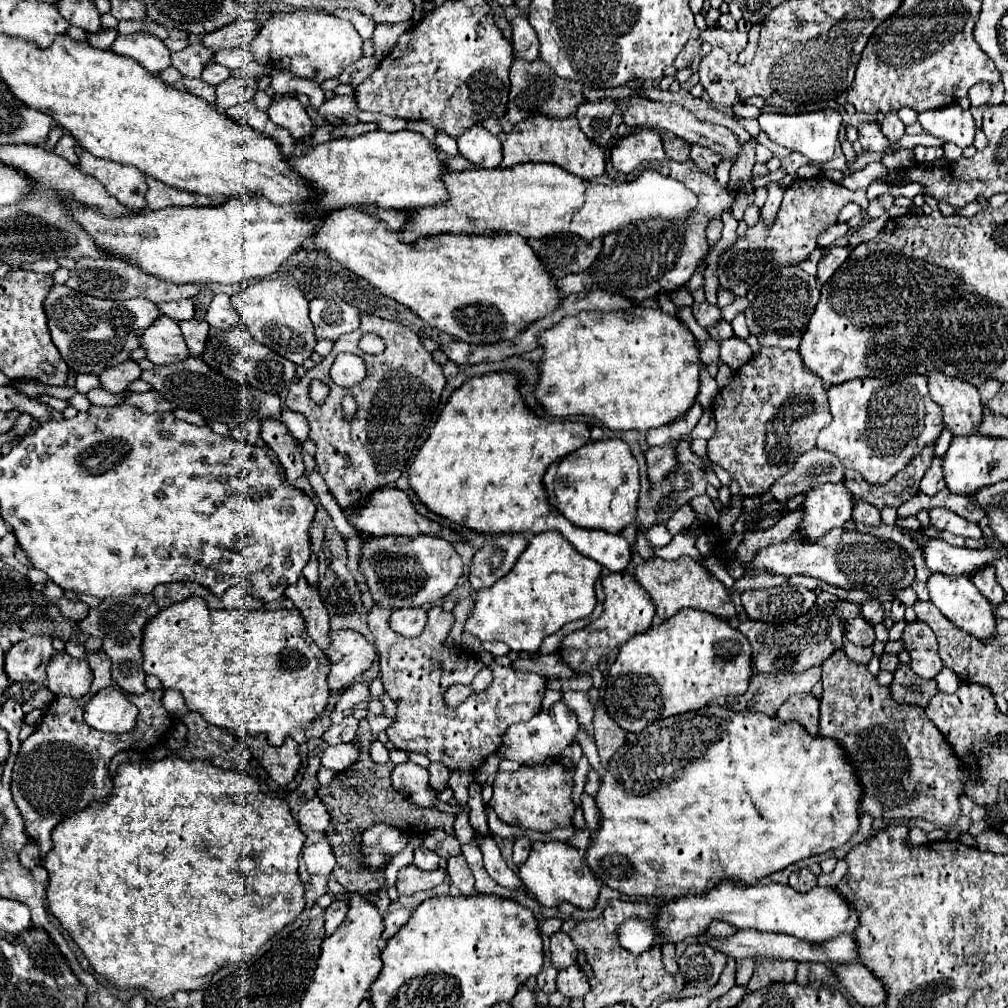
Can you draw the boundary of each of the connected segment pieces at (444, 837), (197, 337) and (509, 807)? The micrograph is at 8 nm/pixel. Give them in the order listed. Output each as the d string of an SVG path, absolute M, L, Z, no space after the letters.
M431 829L429 833L425 833L423 835L423 845L427 849L435 851L439 857L445 857L445 859L455 857L455 855L461 855L459 841L453 835L445 833L443 829L439 829L439 831L437 829Z
M191 319L191 321L181 321L179 327L183 331L185 343L189 345L189 355L191 357L199 357L203 353L203 347L205 347L205 339L207 339L209 325L205 321Z
M547 761L531 767L521 765L513 773L499 771L493 781L491 809L497 813L497 817L503 823L531 831L547 833L557 827L571 827L575 815L575 803L571 799L573 775L575 775L575 767L565 767L559 761Z

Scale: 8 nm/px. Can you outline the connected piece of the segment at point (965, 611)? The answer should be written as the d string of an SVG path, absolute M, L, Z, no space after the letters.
M931 573L931 577L927 579L927 589L933 605L963 631L979 637L981 641L987 641L995 633L995 617L991 605L989 601L985 601L985 597L981 597L981 593L977 593L977 587L973 585L971 577Z

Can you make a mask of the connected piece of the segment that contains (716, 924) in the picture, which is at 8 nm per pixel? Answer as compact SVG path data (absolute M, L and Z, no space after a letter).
M711 921L709 929L707 929L707 935L713 935L713 937L731 937L733 933L737 933L737 927L725 923L725 921Z

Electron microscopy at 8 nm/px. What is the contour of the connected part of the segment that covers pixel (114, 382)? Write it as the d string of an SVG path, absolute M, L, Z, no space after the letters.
M129 359L123 361L121 365L105 369L105 373L99 375L99 381L101 387L109 393L123 393L131 381L139 379L139 375L141 375L141 367Z

